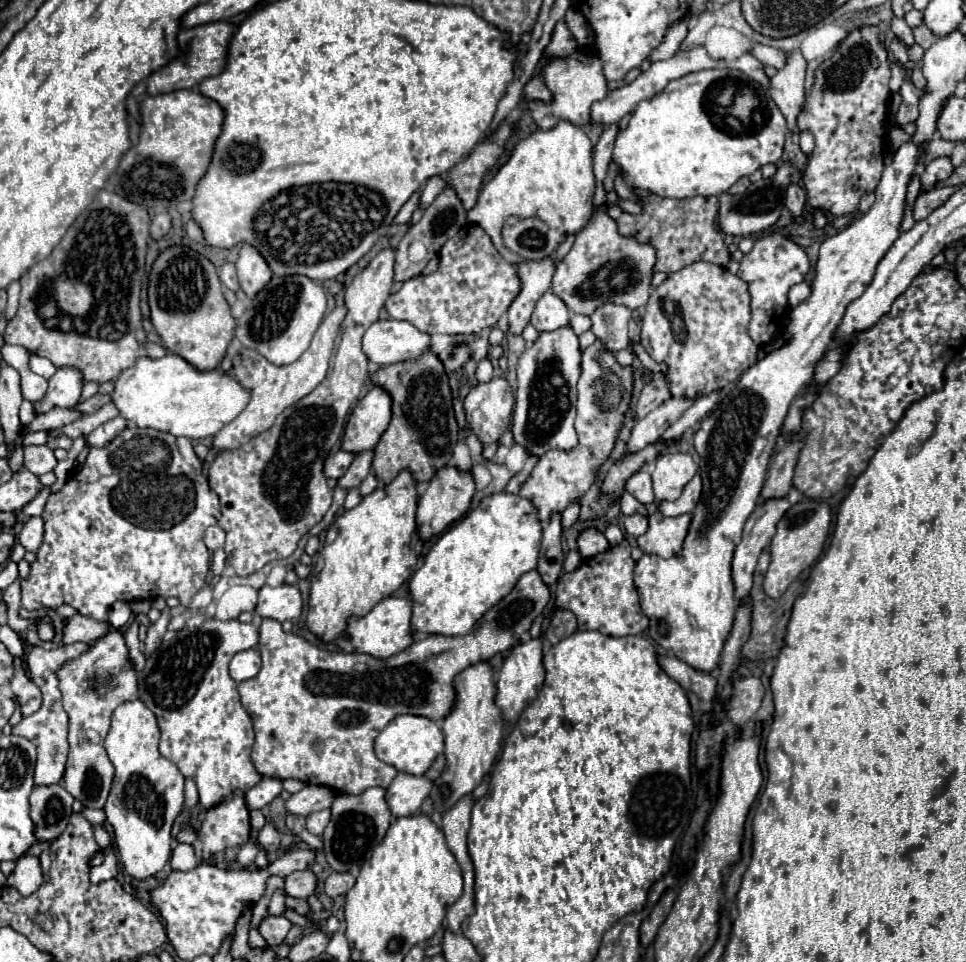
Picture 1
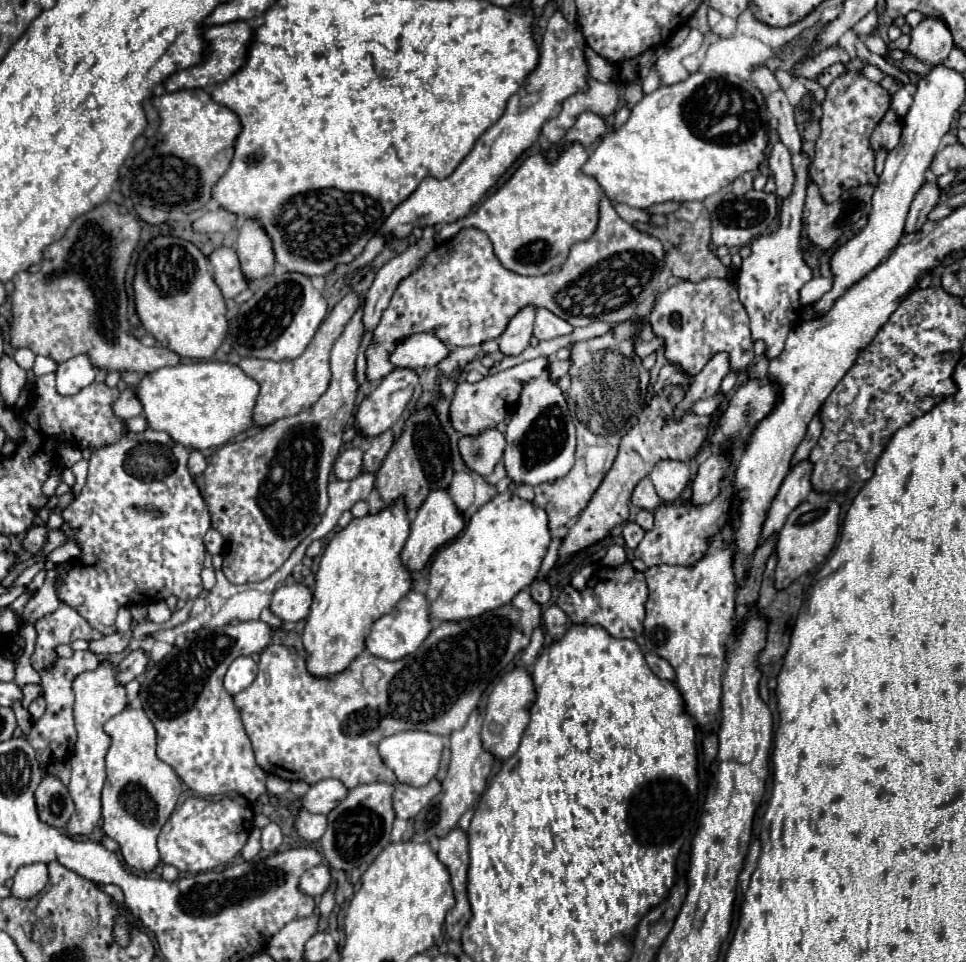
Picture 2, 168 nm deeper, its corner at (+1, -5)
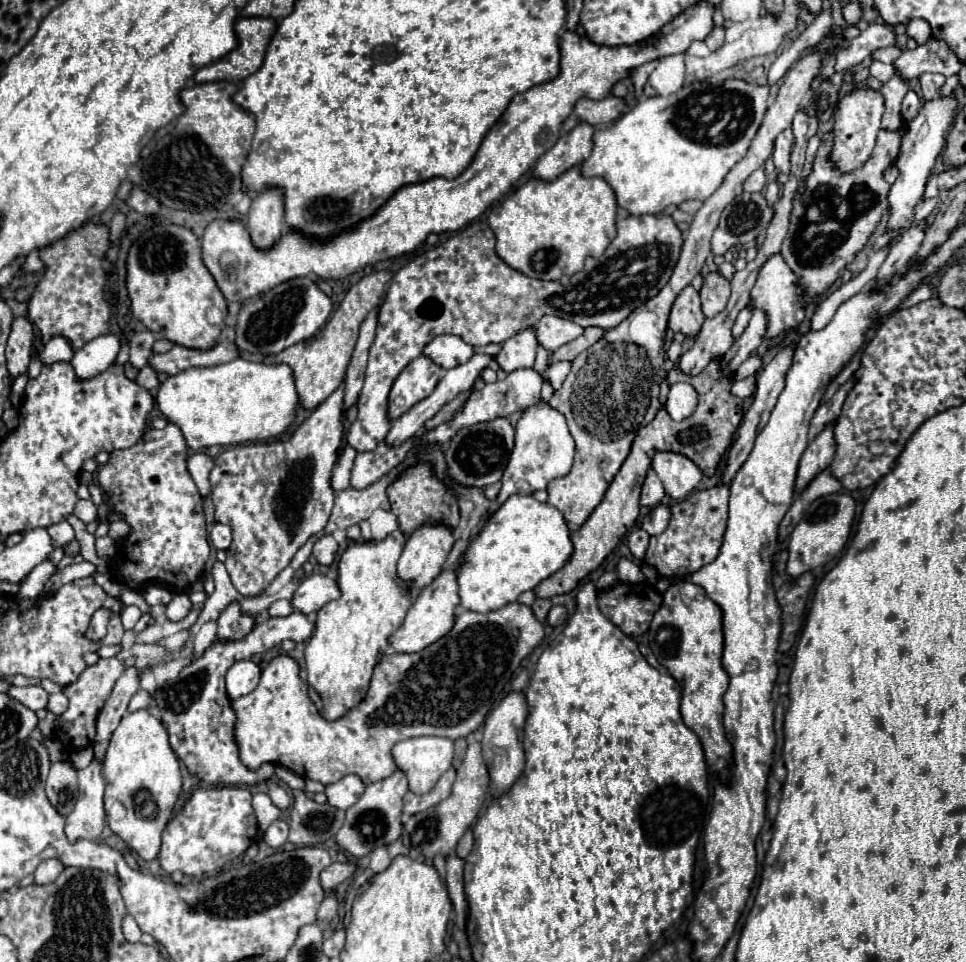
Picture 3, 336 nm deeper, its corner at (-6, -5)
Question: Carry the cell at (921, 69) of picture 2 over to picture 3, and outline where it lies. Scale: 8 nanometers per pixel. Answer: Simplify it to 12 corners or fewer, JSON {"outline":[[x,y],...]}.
{"outline":[[923,73],[919,77],[923,97],[933,97],[941,89],[945,77],[939,73]]}

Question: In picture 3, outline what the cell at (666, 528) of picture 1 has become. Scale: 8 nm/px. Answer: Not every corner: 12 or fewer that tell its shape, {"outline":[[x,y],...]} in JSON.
{"outline":[[729,487],[671,505],[643,563],[663,577],[715,561]]}

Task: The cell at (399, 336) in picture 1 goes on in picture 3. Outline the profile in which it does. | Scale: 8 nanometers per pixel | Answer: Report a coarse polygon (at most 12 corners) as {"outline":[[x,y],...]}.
{"outline":[[439,335],[423,355],[443,369],[467,363],[473,347],[455,335]]}

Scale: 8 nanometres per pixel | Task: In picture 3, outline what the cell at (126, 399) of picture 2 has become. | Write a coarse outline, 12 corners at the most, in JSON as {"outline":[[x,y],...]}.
{"outline":[[149,365],[139,371],[135,383],[155,391],[159,387],[157,373]]}

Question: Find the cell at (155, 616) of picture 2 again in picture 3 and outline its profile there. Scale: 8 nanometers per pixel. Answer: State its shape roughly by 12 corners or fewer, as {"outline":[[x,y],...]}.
{"outline":[[185,593],[167,603],[165,615],[171,621],[179,621],[191,609]]}

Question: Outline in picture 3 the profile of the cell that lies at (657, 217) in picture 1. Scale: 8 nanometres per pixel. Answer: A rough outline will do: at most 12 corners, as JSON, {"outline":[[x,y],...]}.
{"outline":[[711,271],[699,293],[703,313],[713,317],[725,309],[729,281]]}

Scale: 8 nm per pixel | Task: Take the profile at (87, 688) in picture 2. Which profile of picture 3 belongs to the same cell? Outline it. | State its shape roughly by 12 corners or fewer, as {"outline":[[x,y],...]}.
{"outline":[[101,761],[79,769],[79,801],[65,819],[69,841],[105,827]]}

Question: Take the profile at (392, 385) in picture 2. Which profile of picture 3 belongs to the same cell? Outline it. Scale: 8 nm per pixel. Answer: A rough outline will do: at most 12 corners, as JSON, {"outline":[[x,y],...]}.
{"outline":[[427,357],[413,359],[389,393],[391,421],[423,401],[441,369]]}

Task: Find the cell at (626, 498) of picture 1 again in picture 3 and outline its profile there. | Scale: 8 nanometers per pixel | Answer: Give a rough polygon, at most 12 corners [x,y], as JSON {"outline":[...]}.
{"outline":[[657,505],[645,515],[641,527],[649,535],[667,529],[669,507]]}

